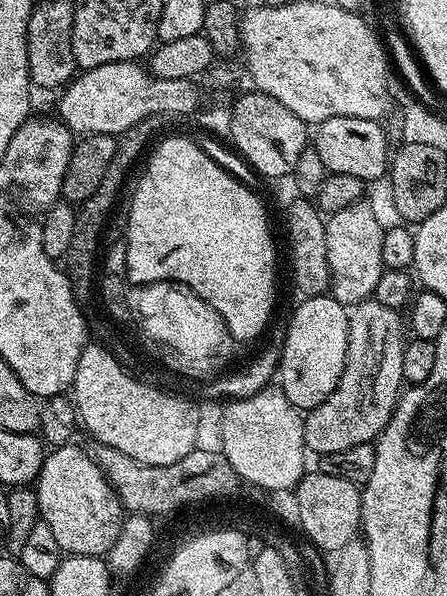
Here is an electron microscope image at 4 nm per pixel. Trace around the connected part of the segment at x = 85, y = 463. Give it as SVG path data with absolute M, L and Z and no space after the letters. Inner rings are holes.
M74 445L55 446L43 457L42 471L36 479L38 512L41 521L46 522L48 528L52 528L52 536L56 536L56 544L67 555L92 554L102 556L112 548L116 536L120 534L124 507L122 501L115 496L114 489L111 488L102 469L98 467L98 463L89 453L85 454L80 447Z

